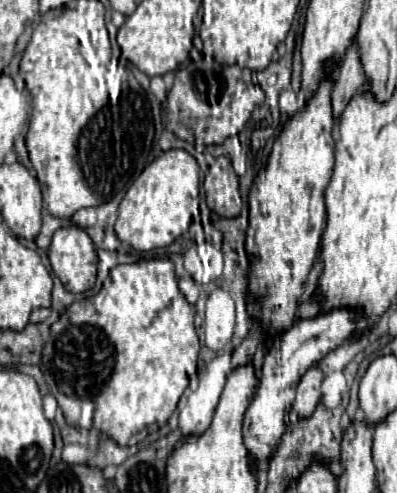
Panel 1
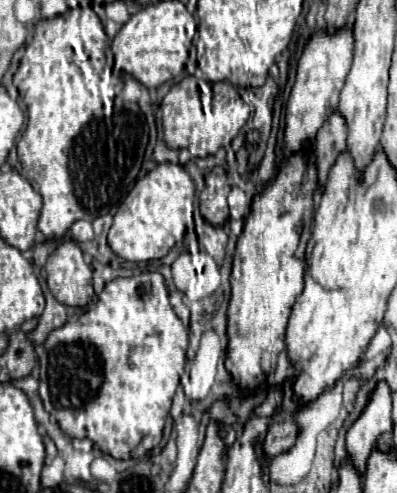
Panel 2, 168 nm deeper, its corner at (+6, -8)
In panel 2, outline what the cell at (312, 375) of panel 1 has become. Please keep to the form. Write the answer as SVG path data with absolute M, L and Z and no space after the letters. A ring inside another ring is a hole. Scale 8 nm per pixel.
M290 418L286 424L270 424L268 426L268 434L262 442L262 452L268 460L276 458L278 454L290 450L298 438L298 424L294 418Z

